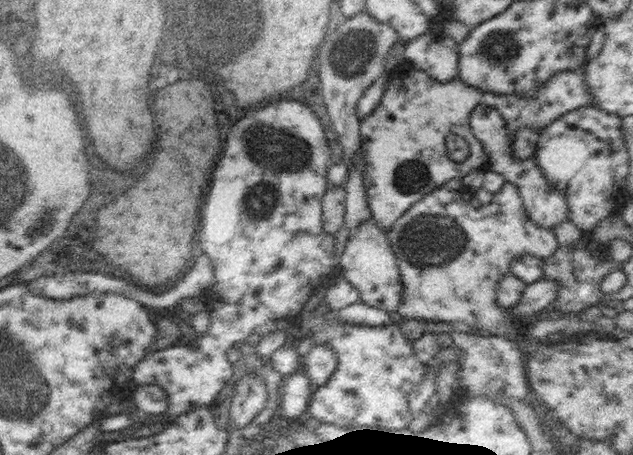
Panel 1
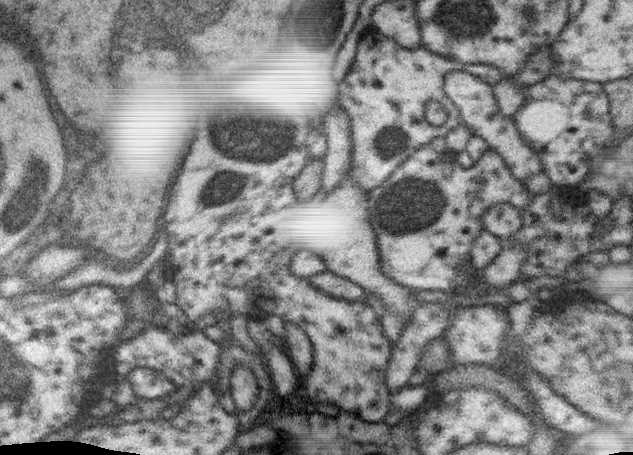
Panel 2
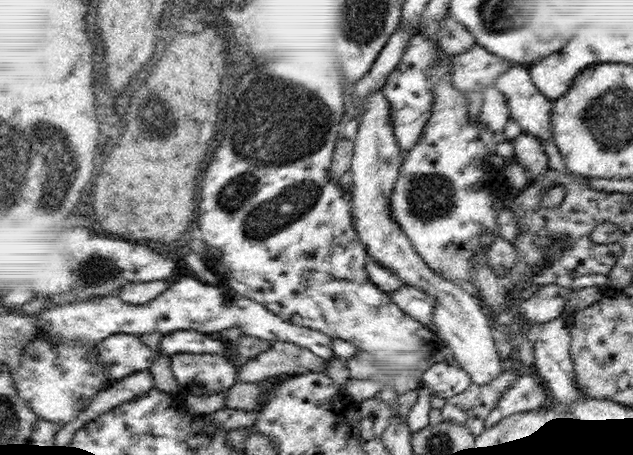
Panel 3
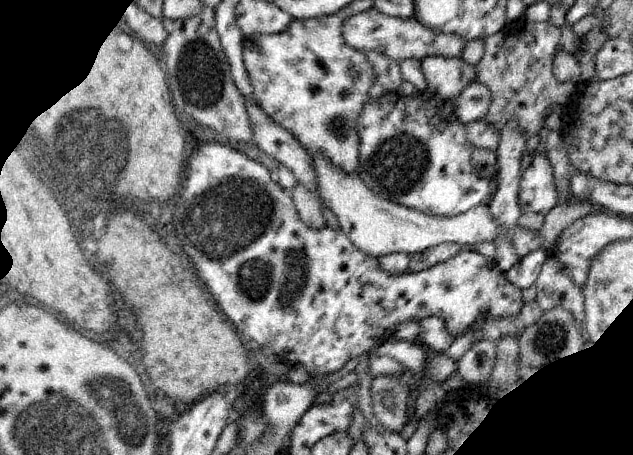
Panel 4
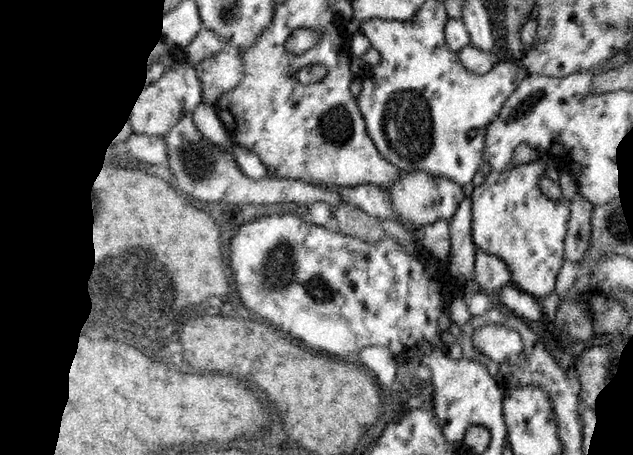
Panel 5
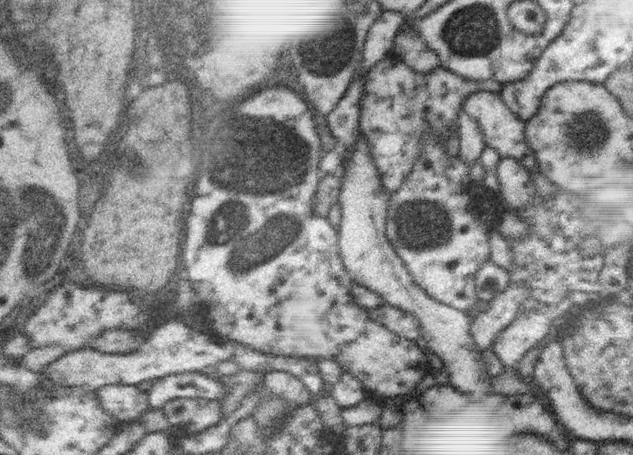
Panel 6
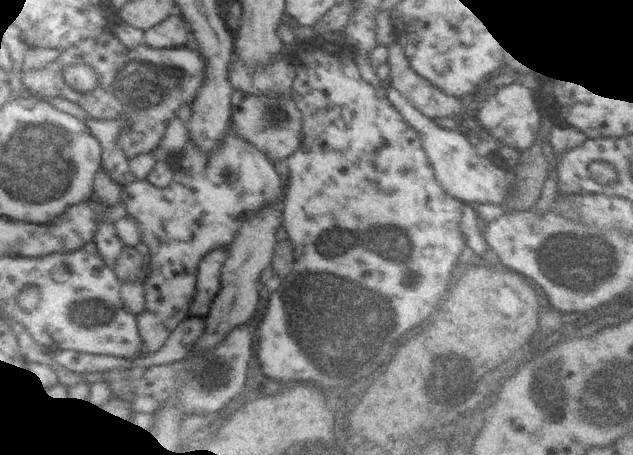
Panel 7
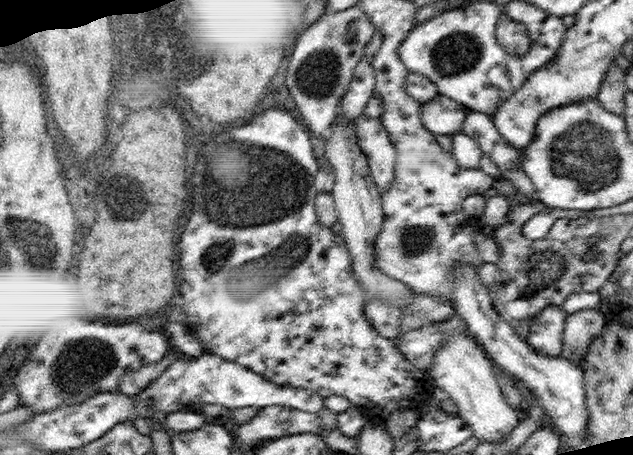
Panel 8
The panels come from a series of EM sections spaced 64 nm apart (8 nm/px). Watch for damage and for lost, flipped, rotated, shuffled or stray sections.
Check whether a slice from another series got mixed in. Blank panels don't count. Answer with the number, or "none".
none

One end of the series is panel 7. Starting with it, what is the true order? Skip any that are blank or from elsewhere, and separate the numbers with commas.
7, 8, 3, 6, 4, 2, 1, 5

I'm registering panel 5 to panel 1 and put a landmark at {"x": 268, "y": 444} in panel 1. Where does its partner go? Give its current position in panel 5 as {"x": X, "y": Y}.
{"x": 556, "y": 341}

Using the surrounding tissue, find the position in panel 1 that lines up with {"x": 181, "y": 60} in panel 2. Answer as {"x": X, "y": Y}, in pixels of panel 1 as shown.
{"x": 213, "y": 84}

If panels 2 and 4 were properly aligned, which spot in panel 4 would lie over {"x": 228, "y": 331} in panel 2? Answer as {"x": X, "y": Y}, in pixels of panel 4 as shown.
{"x": 364, "y": 365}

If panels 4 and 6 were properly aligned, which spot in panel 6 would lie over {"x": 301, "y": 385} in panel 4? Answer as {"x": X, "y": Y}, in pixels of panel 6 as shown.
{"x": 201, "y": 343}

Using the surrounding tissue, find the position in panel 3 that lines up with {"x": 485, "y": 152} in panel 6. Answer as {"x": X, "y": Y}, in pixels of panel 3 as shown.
{"x": 508, "y": 130}

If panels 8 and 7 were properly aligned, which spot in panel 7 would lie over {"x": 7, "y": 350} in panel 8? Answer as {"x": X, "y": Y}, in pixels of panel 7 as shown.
{"x": 628, "y": 313}

